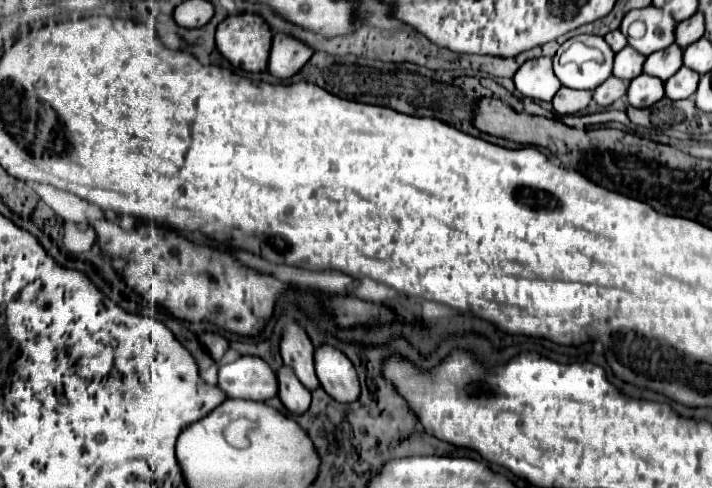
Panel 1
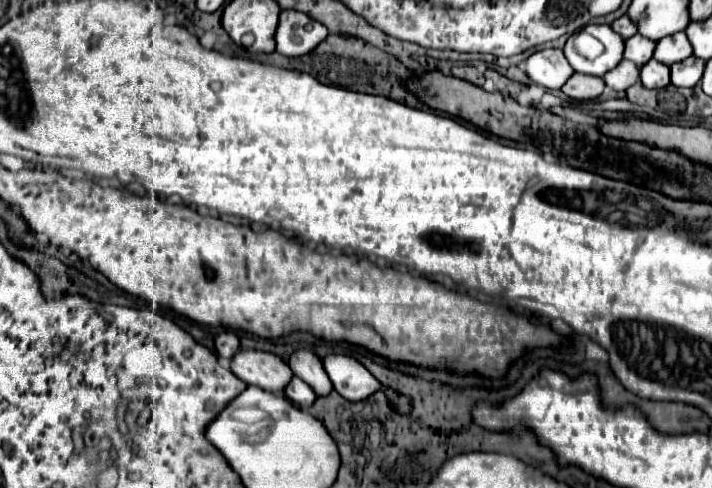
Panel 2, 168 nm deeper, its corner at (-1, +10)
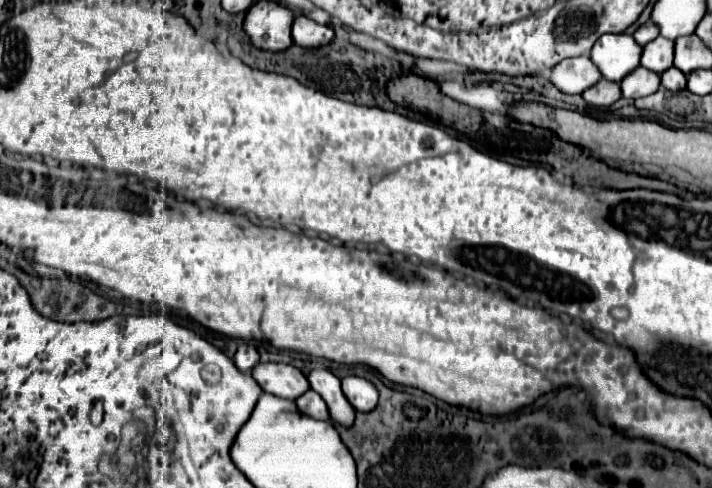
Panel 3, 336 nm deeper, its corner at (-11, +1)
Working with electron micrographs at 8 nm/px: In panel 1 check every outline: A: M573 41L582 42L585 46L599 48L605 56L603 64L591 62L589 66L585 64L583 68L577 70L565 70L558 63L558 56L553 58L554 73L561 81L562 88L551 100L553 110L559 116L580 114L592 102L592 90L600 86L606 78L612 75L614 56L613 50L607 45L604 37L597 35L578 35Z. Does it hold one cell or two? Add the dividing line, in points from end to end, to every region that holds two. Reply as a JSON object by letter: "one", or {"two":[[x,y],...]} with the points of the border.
{"A":{"two":[[562,86],[589,89],[591,91]]}}

